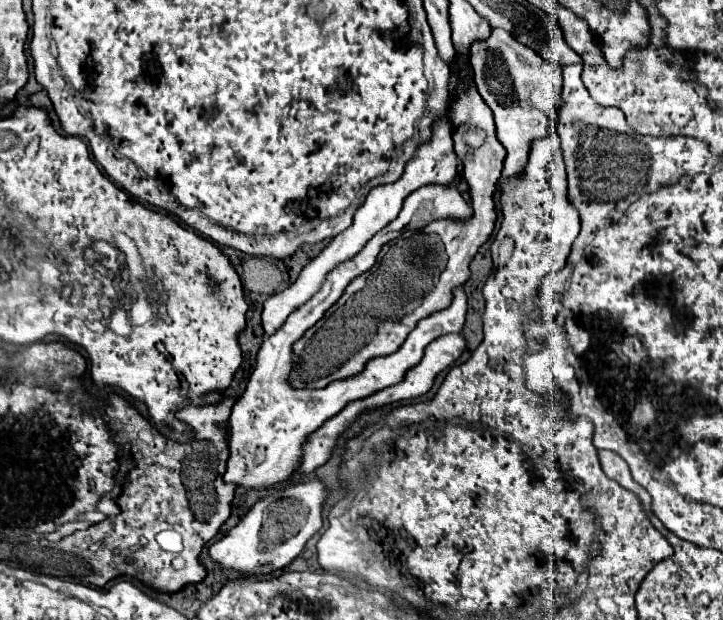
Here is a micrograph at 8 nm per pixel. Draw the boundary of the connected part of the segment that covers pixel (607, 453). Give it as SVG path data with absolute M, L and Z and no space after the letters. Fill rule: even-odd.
M600 450L598 456L600 456L602 470L608 474L608 478L616 480L618 484L622 484L622 488L630 490L632 494L638 494L638 500L640 500L640 504L644 506L644 512L646 512L646 508L650 508L652 498L646 496L646 490L632 480L630 470L628 470L628 464L626 464L616 452L612 452L612 450ZM646 500L648 500L648 502L646 502Z

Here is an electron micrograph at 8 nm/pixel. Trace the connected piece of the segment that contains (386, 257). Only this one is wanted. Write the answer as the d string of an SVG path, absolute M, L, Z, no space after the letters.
M470 84L470 90L462 86L458 90L458 100L450 106L450 118L452 118L452 140L454 140L454 152L458 160L464 164L464 178L468 178L470 186L470 206L472 216L466 220L432 220L420 230L408 230L398 240L388 242L382 252L378 254L378 262L372 270L366 274L354 278L342 298L324 314L320 322L316 322L298 342L292 346L292 372L288 376L288 382L292 388L324 388L334 380L344 380L350 376L356 376L364 370L366 362L378 356L394 354L406 340L406 336L416 328L416 324L422 318L428 318L434 312L440 312L450 306L454 288L466 284L470 278L470 260L478 252L478 248L490 238L496 222L496 210L494 210L494 192L496 184L500 180L502 164L506 158L506 150L500 146L496 132L494 132L494 118L488 106L482 102L480 94L476 92L476 86Z

